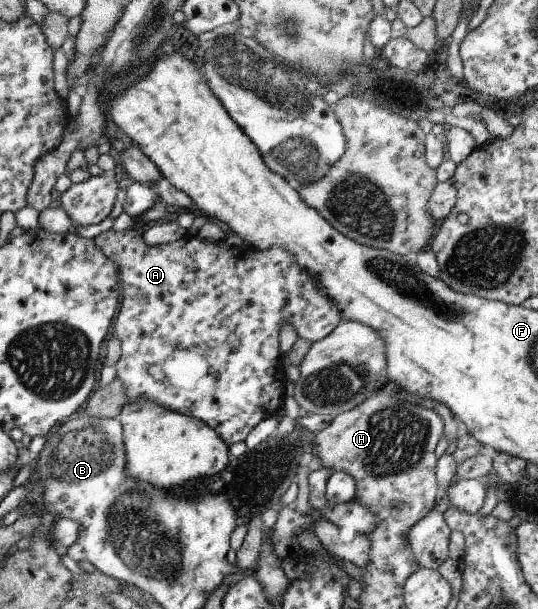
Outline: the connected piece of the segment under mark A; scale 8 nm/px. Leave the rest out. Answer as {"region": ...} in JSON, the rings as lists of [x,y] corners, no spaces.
{"region":[[[138,223],[131,232],[114,231],[113,228],[102,232],[93,240],[115,264],[120,268],[121,280],[124,285],[124,300],[116,323],[113,324],[114,336],[119,338],[122,348],[121,358],[114,366],[117,377],[122,380],[129,401],[136,401],[141,397],[157,401],[174,411],[204,420],[213,427],[230,446],[235,442],[243,442],[249,432],[265,418],[281,416],[284,408],[284,397],[290,391],[285,368],[280,358],[279,330],[283,323],[292,324],[297,331],[298,338],[305,338],[309,342],[317,342],[326,336],[343,320],[342,313],[331,302],[331,299],[316,284],[310,274],[298,266],[294,256],[281,247],[271,247],[260,251],[257,249],[230,247],[225,241],[216,243],[204,242],[196,236],[187,235],[172,243],[150,245],[141,235],[142,226]]]}

